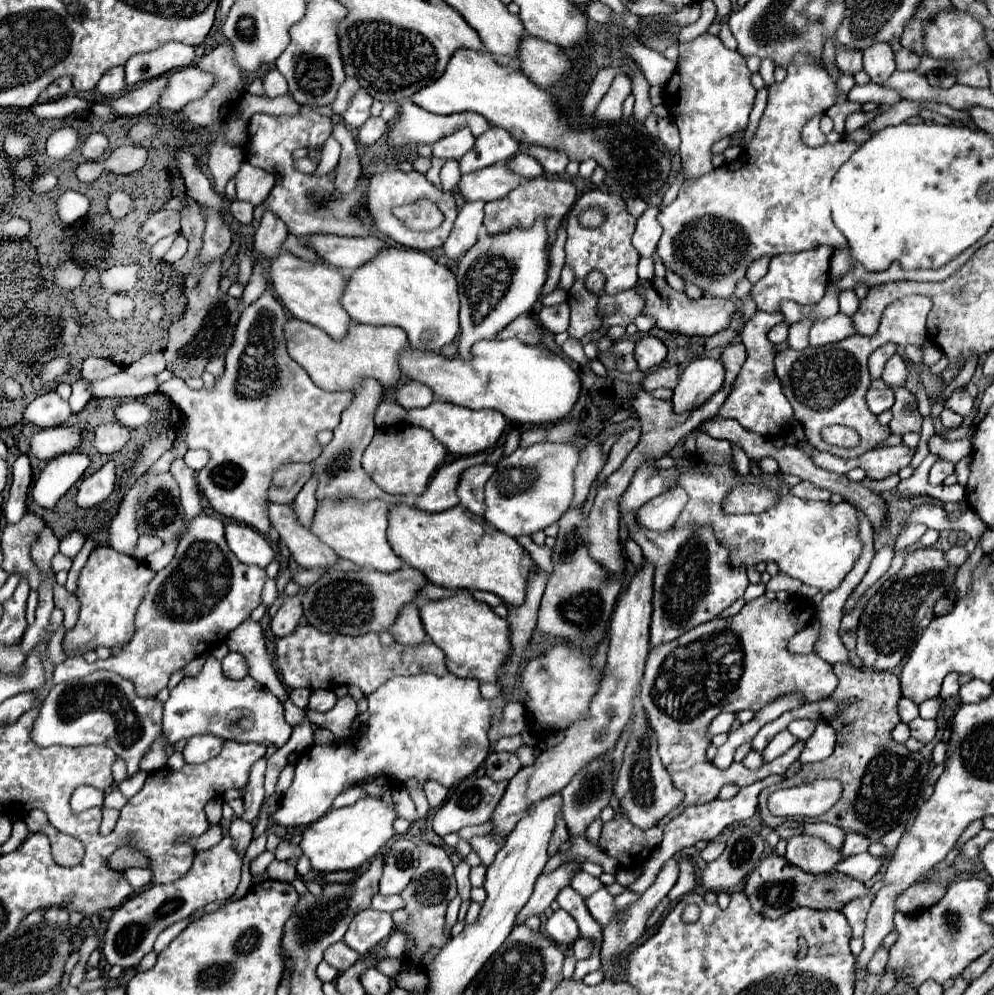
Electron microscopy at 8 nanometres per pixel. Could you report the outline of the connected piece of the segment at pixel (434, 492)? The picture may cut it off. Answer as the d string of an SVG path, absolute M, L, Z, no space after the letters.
M482 452L482 454L464 456L464 458L458 458L450 464L444 464L434 474L434 478L430 480L424 494L414 500L416 508L426 510L426 512L442 512L442 510L456 506L458 504L456 488L458 488L462 472L470 466L478 466L478 464L484 464L484 462L486 462L486 454Z

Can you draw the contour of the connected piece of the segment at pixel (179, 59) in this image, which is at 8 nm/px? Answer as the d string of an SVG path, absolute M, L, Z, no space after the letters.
M168 42L160 46L158 50L152 50L148 54L136 54L126 62L126 84L132 86L142 80L158 78L174 68L190 66L194 60L194 48L180 44L180 42Z

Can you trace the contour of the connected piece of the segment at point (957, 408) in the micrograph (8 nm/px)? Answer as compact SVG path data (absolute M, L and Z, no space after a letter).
M960 388L960 390L954 390L952 392L952 396L946 400L944 406L950 408L952 412L956 412L956 414L968 416L974 410L974 406L976 406L976 398L970 396L966 388Z

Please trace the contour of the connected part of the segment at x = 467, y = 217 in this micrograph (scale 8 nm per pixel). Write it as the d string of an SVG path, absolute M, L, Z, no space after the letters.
M466 202L462 210L458 212L458 218L454 222L452 234L444 242L444 256L456 264L478 240L480 228L482 228L482 218L484 218L484 202Z

